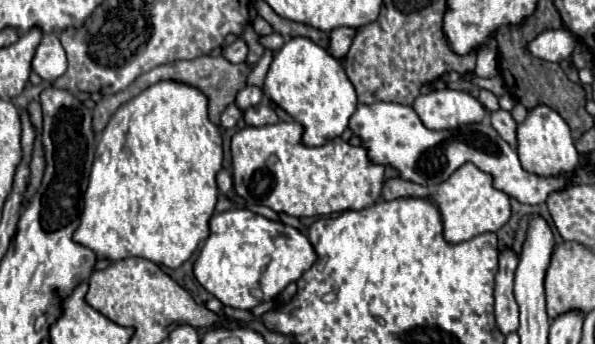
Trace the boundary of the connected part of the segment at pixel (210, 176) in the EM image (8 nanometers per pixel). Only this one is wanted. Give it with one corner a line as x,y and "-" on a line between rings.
161,80
125,102
99,136
97,154
85,192
81,224
73,234
77,244
91,248
97,258
121,260
141,256
167,268
179,268
209,236
209,218
217,202
217,172
223,162
219,128
209,120
207,96
177,80

